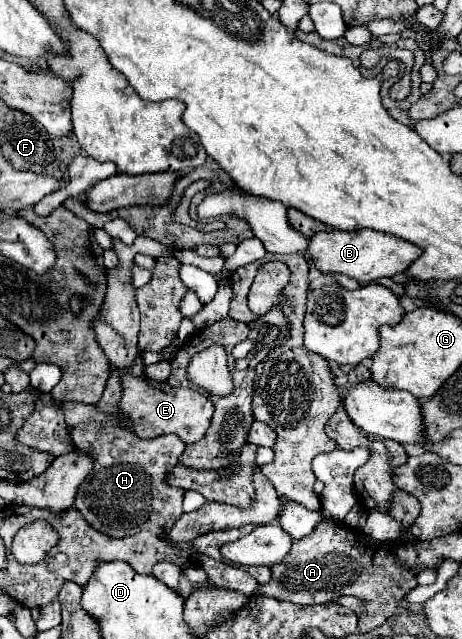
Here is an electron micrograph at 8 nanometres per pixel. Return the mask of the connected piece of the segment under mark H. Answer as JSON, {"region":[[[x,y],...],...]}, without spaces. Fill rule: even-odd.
{"region":[[[142,358],[134,360],[130,368],[112,368],[104,396],[96,404],[100,412],[106,412],[110,422],[102,424],[90,420],[74,426],[72,430],[74,446],[84,452],[92,452],[96,456],[94,470],[80,484],[74,506],[94,530],[110,538],[124,538],[140,530],[150,530],[158,536],[166,536],[174,526],[174,522],[182,516],[184,490],[170,486],[166,482],[166,472],[168,468],[174,468],[178,464],[178,458],[184,452],[186,444],[178,436],[142,440],[134,436],[134,430],[130,428],[130,422],[126,418],[118,418],[120,416],[118,404],[122,398],[120,376],[122,374],[144,376],[144,368],[146,366]]]}

